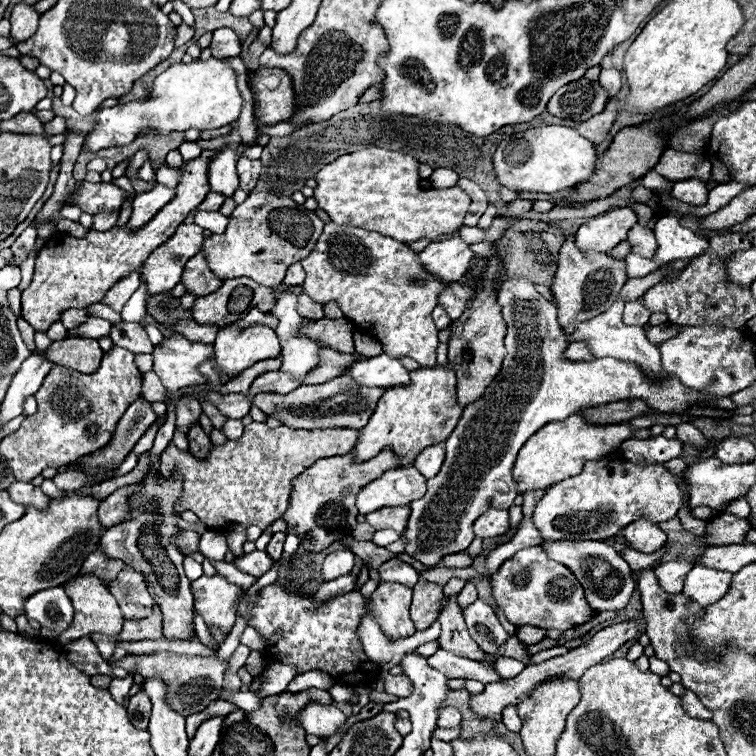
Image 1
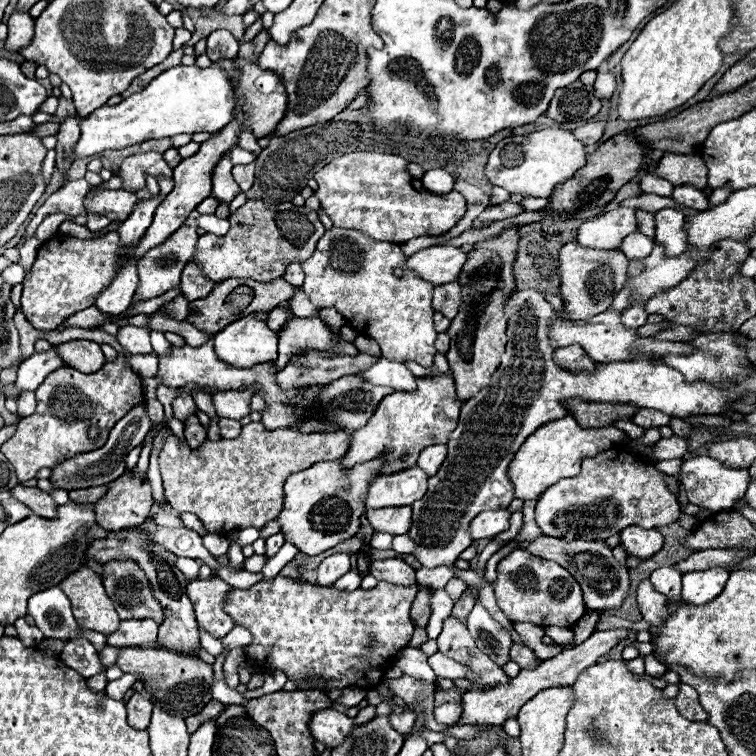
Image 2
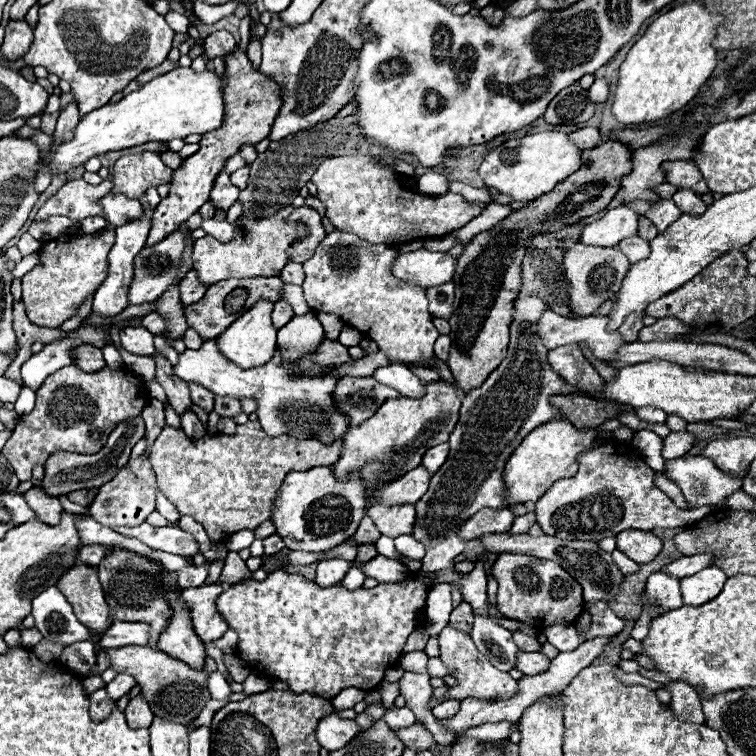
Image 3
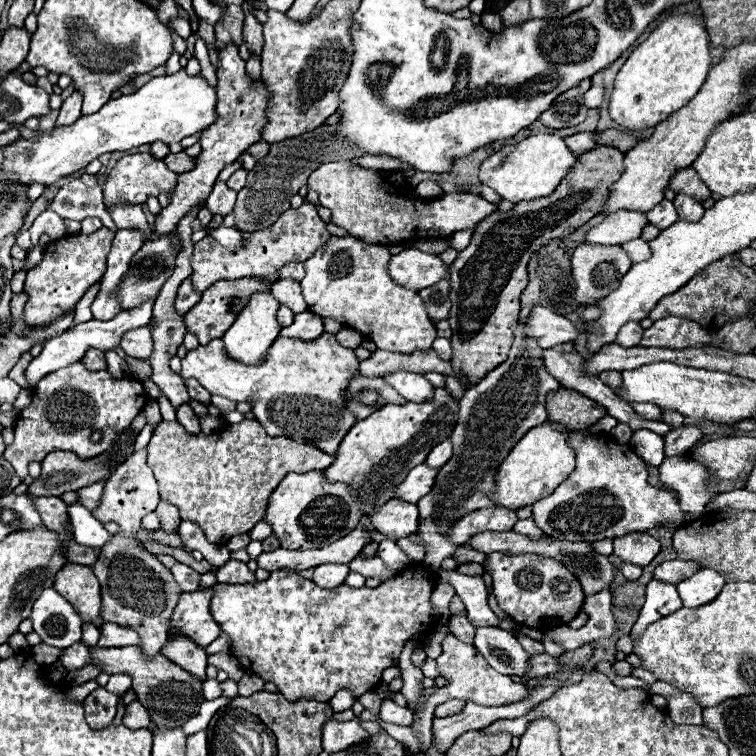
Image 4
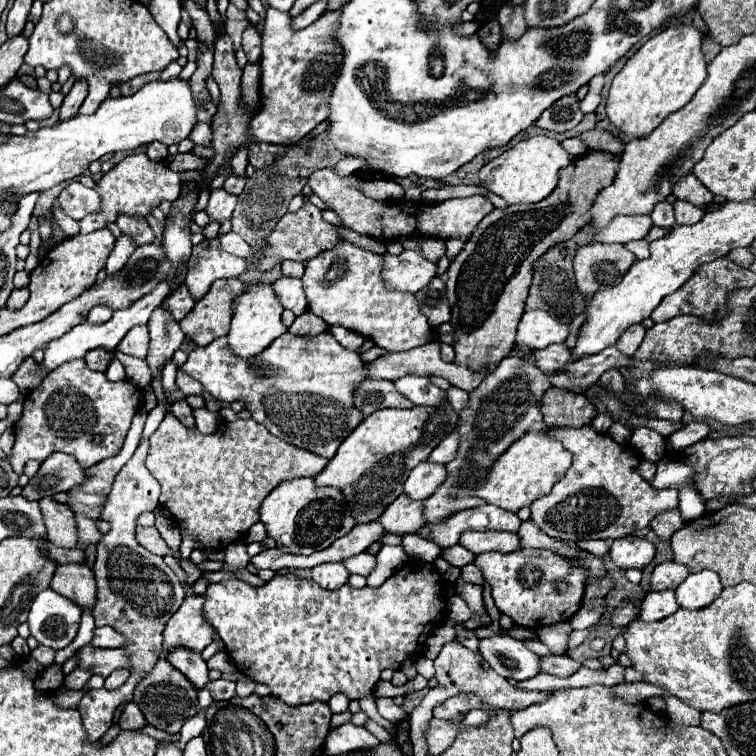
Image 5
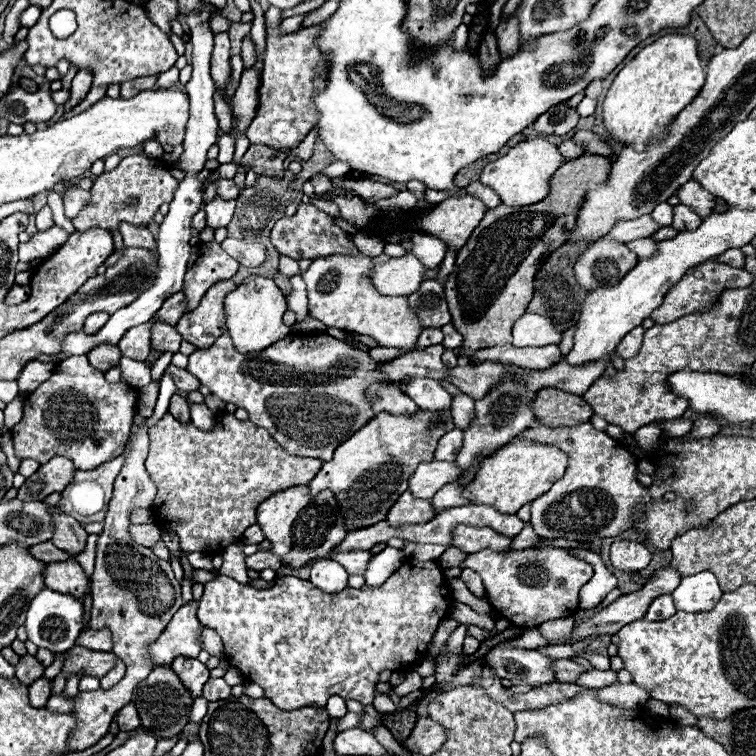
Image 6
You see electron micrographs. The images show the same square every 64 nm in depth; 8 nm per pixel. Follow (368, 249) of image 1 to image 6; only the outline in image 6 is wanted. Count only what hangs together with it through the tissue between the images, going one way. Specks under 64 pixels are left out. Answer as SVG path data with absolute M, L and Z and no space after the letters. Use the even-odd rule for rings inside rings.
M328 256L312 260L310 268L304 272L304 282L308 286L310 316L326 324L328 328L338 328L344 332L372 336L386 348L412 348L422 332L418 316L408 308L406 296L380 296L370 278L370 256Z

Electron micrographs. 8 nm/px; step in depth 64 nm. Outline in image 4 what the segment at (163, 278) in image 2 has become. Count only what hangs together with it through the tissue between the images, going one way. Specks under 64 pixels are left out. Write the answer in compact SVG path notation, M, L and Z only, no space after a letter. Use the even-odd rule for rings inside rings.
M162 236L144 246L134 254L130 270L118 284L116 300L122 308L134 308L140 300L154 298L162 284L172 274L176 252L170 236Z

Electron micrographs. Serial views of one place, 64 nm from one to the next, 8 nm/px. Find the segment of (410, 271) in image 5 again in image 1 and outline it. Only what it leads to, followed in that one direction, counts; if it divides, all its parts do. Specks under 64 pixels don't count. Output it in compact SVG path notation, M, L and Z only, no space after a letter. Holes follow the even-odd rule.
M450 238L444 242L428 244L420 254L418 262L430 272L436 280L458 282L466 274L470 260L476 254L460 238Z

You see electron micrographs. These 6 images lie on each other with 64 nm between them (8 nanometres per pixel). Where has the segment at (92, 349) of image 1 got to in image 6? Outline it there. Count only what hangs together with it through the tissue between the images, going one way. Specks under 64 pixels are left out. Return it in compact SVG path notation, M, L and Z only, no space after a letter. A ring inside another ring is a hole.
M100 344L94 350L88 352L88 360L94 368L100 368L102 372L108 372L110 368L118 366L122 358L122 352L116 344Z

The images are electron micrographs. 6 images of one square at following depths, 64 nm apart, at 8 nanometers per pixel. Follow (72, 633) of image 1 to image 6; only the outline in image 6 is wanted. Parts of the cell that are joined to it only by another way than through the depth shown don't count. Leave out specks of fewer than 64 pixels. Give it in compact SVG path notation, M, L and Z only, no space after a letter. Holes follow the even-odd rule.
M76 560L50 562L44 568L44 584L46 588L56 588L58 592L68 592L70 596L84 598L90 580L84 576L80 564Z

